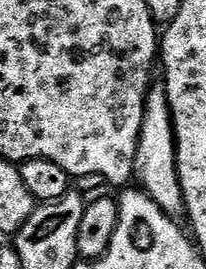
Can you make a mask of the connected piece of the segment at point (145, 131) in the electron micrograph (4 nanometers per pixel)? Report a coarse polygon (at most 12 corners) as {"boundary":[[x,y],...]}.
{"boundary":[[151,87],[133,179],[175,218],[186,203],[178,178],[166,89]]}

